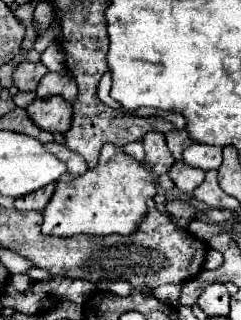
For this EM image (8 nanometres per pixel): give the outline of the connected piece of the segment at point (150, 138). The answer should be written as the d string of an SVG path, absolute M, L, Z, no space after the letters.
M151 131L143 137L143 145L145 145L145 165L149 167L149 171L159 177L163 173L169 171L169 167L175 163L173 155L169 153L167 145L165 145L165 137L159 131Z

